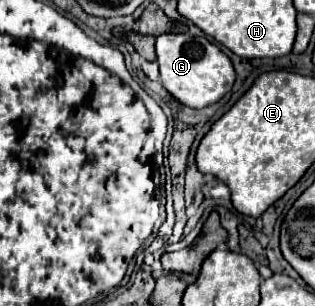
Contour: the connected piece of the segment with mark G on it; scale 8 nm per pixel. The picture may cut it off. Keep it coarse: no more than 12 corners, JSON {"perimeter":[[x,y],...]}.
{"perimeter":[[157,36],[161,82],[181,104],[225,96],[235,70],[205,36]]}

